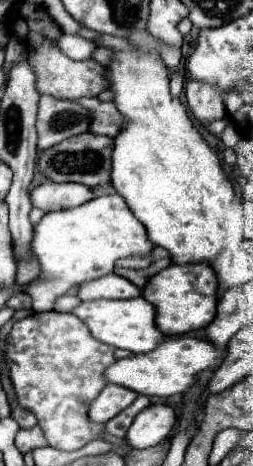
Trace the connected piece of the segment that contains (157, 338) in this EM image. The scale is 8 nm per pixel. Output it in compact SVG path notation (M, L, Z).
M134 297L134 299L124 299L124 301L84 301L80 303L74 311L76 317L80 317L88 329L90 335L102 343L116 345L120 349L128 349L132 353L148 353L164 341L164 333L156 327L156 307L150 305L144 297Z

